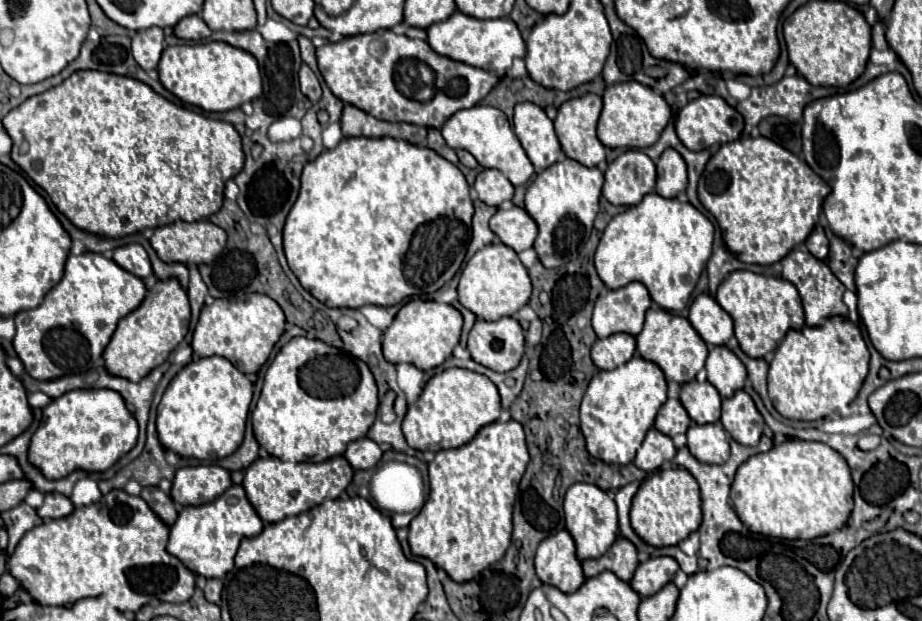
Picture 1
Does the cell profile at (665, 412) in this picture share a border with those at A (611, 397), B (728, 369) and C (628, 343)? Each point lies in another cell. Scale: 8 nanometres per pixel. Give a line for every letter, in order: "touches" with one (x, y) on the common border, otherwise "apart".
A: touches (658, 410)
B: apart
C: apart

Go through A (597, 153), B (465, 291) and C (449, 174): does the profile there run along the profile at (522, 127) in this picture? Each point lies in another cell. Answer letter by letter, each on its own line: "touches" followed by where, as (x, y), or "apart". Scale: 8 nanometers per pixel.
A: touches (557, 137)
B: apart
C: apart

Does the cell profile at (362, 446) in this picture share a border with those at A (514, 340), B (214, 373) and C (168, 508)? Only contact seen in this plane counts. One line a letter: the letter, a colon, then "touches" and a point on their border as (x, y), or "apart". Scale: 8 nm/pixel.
A: apart
B: apart
C: apart

